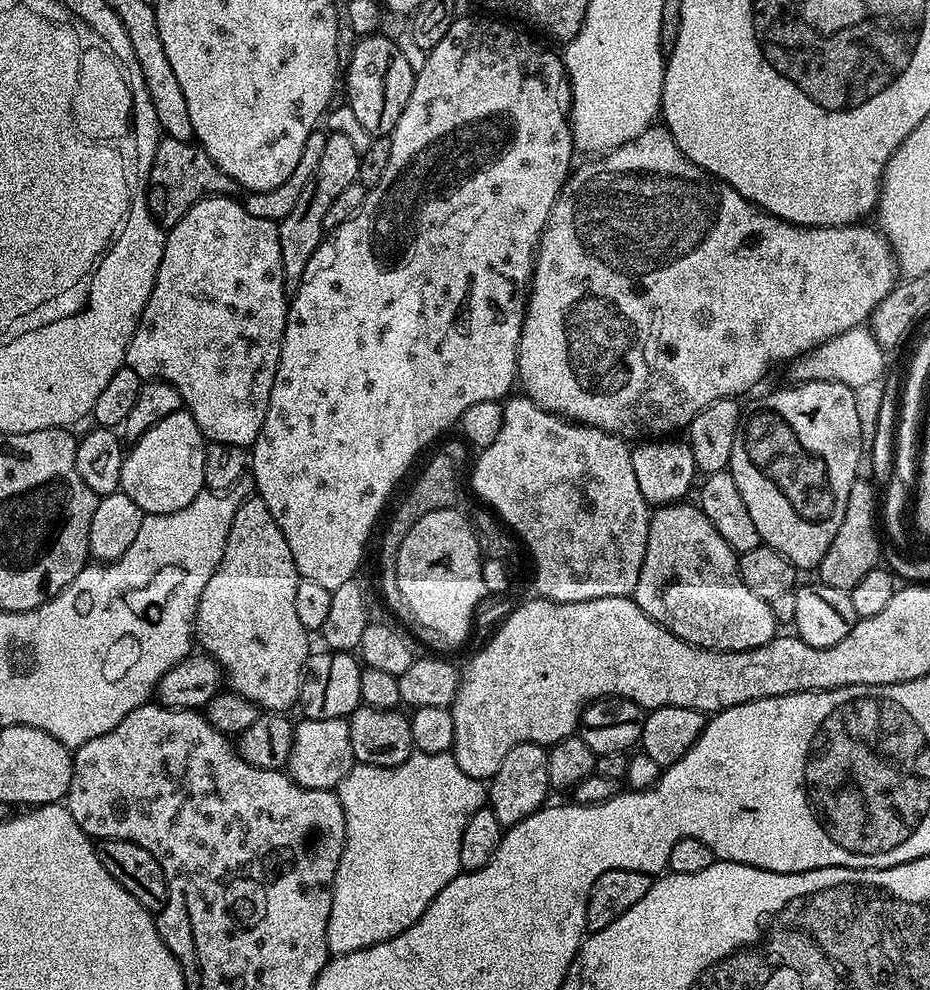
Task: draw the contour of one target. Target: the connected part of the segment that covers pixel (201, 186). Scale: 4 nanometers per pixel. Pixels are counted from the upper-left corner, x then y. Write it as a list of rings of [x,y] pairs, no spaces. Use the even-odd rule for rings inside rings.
[[[161,139],[158,150],[154,154],[154,162],[148,172],[148,209],[150,214],[167,230],[176,225],[200,200],[208,196],[232,196],[237,191],[237,184],[204,153],[204,149],[195,142],[186,140]]]

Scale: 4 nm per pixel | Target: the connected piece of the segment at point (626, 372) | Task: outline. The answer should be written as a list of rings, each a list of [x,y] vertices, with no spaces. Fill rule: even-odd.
[[[663,126],[647,128],[637,140],[626,142],[614,149],[613,152],[605,152],[589,160],[592,161],[582,165],[581,168],[579,165],[569,175],[567,182],[560,185],[560,193],[556,196],[556,201],[544,227],[544,233],[540,236],[540,247],[536,249],[536,263],[532,265],[530,287],[526,292],[526,311],[522,322],[518,358],[516,359],[519,391],[533,400],[540,408],[547,408],[549,412],[554,412],[557,416],[587,424],[589,428],[600,428],[603,432],[612,432],[615,436],[625,438],[633,438],[632,436],[640,436],[636,438],[664,438],[669,434],[679,433],[676,432],[679,428],[680,431],[687,429],[689,422],[716,400],[743,397],[743,392],[750,391],[767,374],[771,364],[776,364],[779,360],[793,361],[795,358],[800,358],[811,352],[813,348],[820,347],[822,342],[826,342],[851,328],[861,327],[871,317],[878,302],[882,302],[882,298],[886,298],[886,294],[890,294],[898,283],[896,254],[883,232],[875,227],[872,227],[873,229],[867,228],[867,223],[864,222],[844,224],[840,228],[807,228],[801,224],[787,224],[786,221],[779,220],[777,216],[771,216],[768,212],[756,207],[755,204],[751,204],[746,198],[742,198],[742,194],[738,194],[738,190],[734,190],[722,180],[717,180],[708,172],[703,172],[697,164],[690,162],[690,158],[686,158],[686,154],[682,154],[682,150],[674,142],[668,129]]]

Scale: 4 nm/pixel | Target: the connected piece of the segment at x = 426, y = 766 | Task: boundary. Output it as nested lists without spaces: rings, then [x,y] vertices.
[[[413,751],[412,755],[406,758],[406,762],[402,762],[393,768],[370,766],[356,762],[349,773],[342,778],[339,787],[335,789],[335,793],[336,797],[340,799],[340,805],[346,818],[346,842],[332,883],[332,905],[326,926],[326,942],[328,943],[328,951],[332,956],[341,956],[342,954],[354,954],[354,950],[366,950],[378,942],[386,942],[390,938],[402,934],[402,930],[414,926],[418,922],[418,918],[422,918],[426,906],[430,906],[430,902],[434,902],[434,898],[438,898],[438,894],[443,888],[460,875],[462,871],[460,866],[462,830],[466,830],[466,822],[470,822],[473,814],[478,809],[485,807],[486,788],[481,781],[470,778],[470,774],[462,774],[462,766],[458,766],[458,762],[449,753],[426,754],[425,752]]]

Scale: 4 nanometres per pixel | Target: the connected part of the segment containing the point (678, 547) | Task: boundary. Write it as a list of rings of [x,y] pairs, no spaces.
[[[677,502],[659,505],[648,517],[646,558],[642,562],[642,574],[638,574],[638,586],[634,599],[647,616],[670,630],[678,638],[699,648],[712,648],[716,652],[745,652],[766,642],[775,640],[778,625],[772,605],[752,593],[740,577],[737,553],[714,530],[714,522],[695,503]]]

